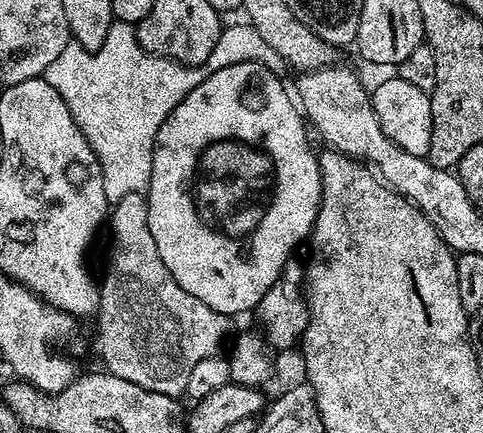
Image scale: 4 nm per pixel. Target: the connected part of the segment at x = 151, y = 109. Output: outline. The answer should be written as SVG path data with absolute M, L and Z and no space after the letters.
M114 20L111 31L107 31L107 43L103 43L103 47L99 47L97 53L87 51L77 41L70 40L69 45L63 47L59 59L55 59L55 63L51 63L51 67L45 69L43 76L47 83L51 83L51 87L55 87L55 91L59 91L59 95L63 95L79 131L83 131L87 143L91 143L91 151L95 151L103 171L105 198L112 203L123 199L123 195L145 193L148 190L151 183L155 139L167 115L171 115L171 111L175 111L175 107L181 100L196 85L203 83L203 79L207 79L223 67L244 61L257 61L278 75L284 74L287 69L281 57L275 51L271 51L271 47L267 47L267 42L259 36L259 31L255 31L255 27L248 23L226 24L221 30L211 55L203 64L180 65L178 61L172 61L169 57L157 57L153 53L148 53L139 43L134 26L126 21Z

